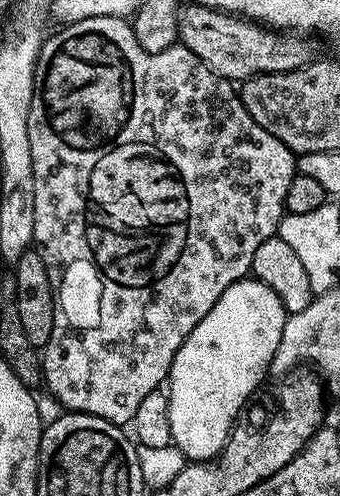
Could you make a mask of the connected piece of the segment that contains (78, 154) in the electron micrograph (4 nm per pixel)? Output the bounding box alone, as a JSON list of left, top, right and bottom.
[29,16,299,426]

